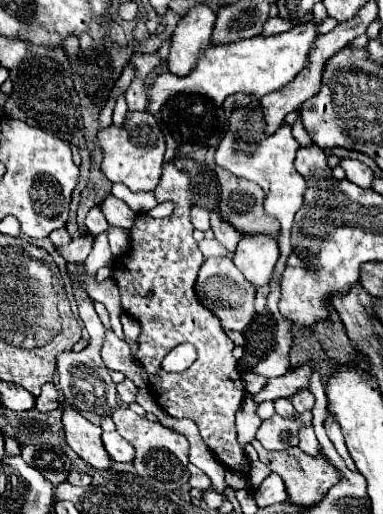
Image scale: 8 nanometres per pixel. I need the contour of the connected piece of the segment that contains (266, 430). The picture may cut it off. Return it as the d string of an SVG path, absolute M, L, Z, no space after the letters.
M299 413L297 421L285 419L281 415L273 415L271 419L265 419L257 431L257 441L269 449L269 451L281 451L289 449L299 443L299 427L303 423L311 423L311 413Z

